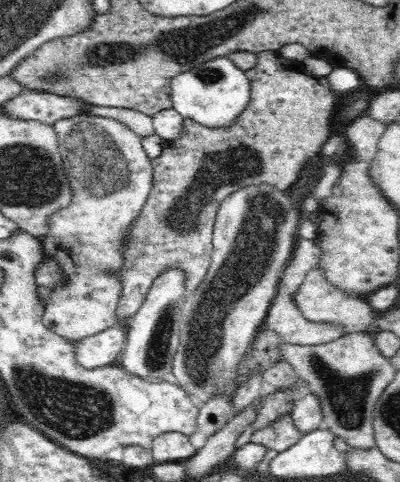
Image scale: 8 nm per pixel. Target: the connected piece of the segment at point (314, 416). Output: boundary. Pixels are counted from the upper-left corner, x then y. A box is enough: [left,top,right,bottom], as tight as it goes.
[291,392,323,435]

